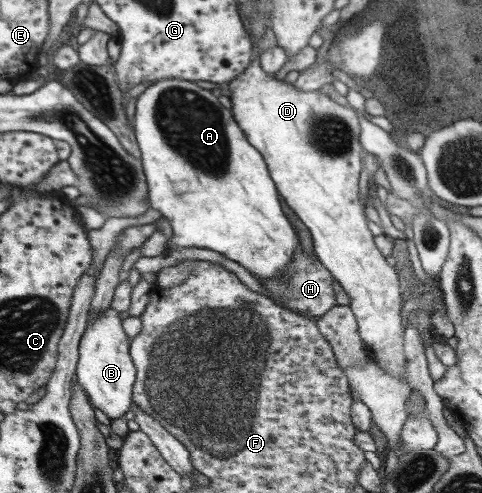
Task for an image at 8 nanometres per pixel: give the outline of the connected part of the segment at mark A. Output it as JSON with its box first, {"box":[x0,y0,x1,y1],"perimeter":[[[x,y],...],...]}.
{"box":[134,79,299,282],"perimeter":[[[167,79],[150,83],[141,88],[136,95],[134,133],[142,152],[142,166],[145,168],[150,192],[150,209],[159,211],[171,224],[173,236],[167,240],[167,245],[165,245],[167,249],[173,250],[175,247],[209,248],[209,250],[220,252],[225,258],[243,266],[257,280],[271,282],[275,278],[279,278],[279,280],[287,278],[291,260],[295,258],[293,250],[297,248],[299,240],[297,240],[297,234],[295,234],[293,226],[289,224],[289,220],[285,218],[285,214],[281,210],[281,200],[279,200],[279,194],[277,194],[278,187],[274,180],[269,178],[268,166],[265,166],[262,153],[246,137],[245,131],[235,120],[232,110],[229,110],[229,107],[223,108],[220,100],[217,100],[217,96],[213,96],[209,92],[209,86],[181,79]]]}

